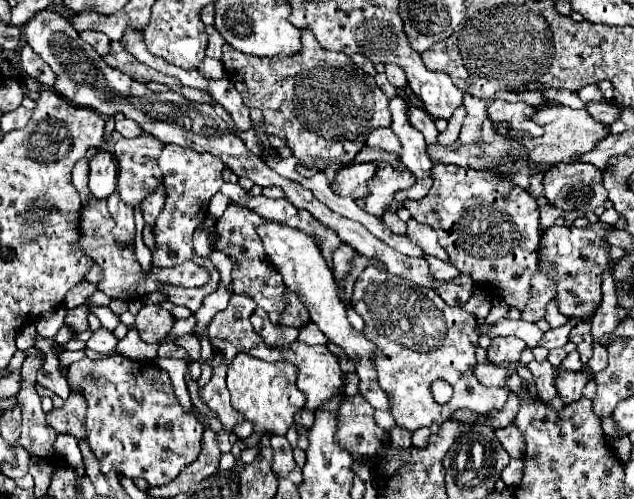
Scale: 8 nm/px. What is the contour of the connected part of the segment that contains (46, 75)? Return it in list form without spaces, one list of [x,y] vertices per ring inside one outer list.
[[[24,44],[22,52],[20,52],[20,62],[22,62],[24,72],[28,76],[36,78],[40,84],[44,84],[44,86],[52,86],[54,84],[54,72],[50,70],[50,66],[40,56],[34,54],[34,50],[28,44]]]

